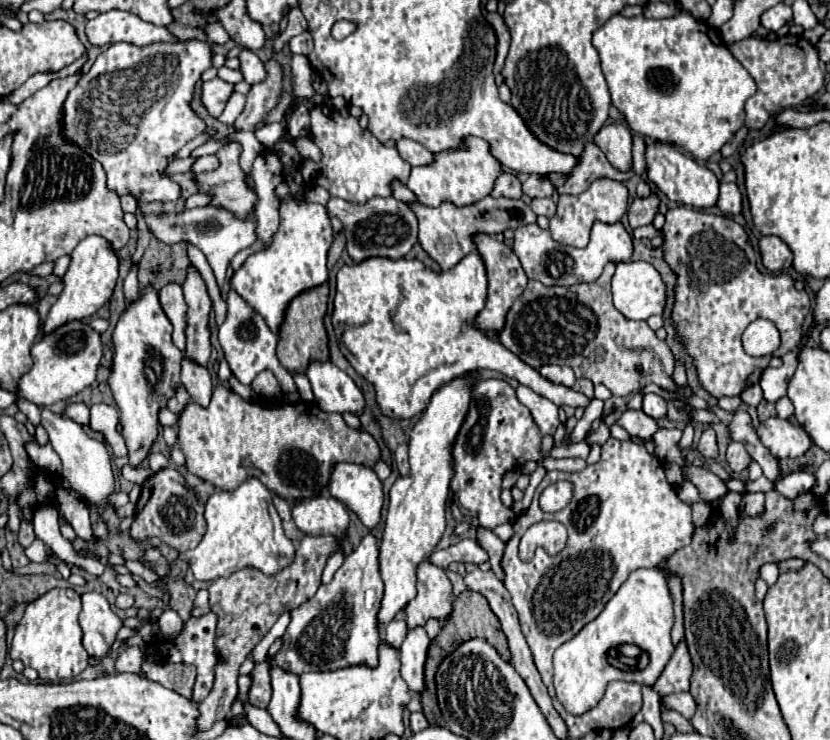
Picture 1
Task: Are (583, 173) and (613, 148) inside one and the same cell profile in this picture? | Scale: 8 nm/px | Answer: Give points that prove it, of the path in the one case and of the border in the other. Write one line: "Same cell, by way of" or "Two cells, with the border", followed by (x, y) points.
Two cells, with the border (592, 142), (601, 149), (615, 169), (624, 172), (632, 170)

